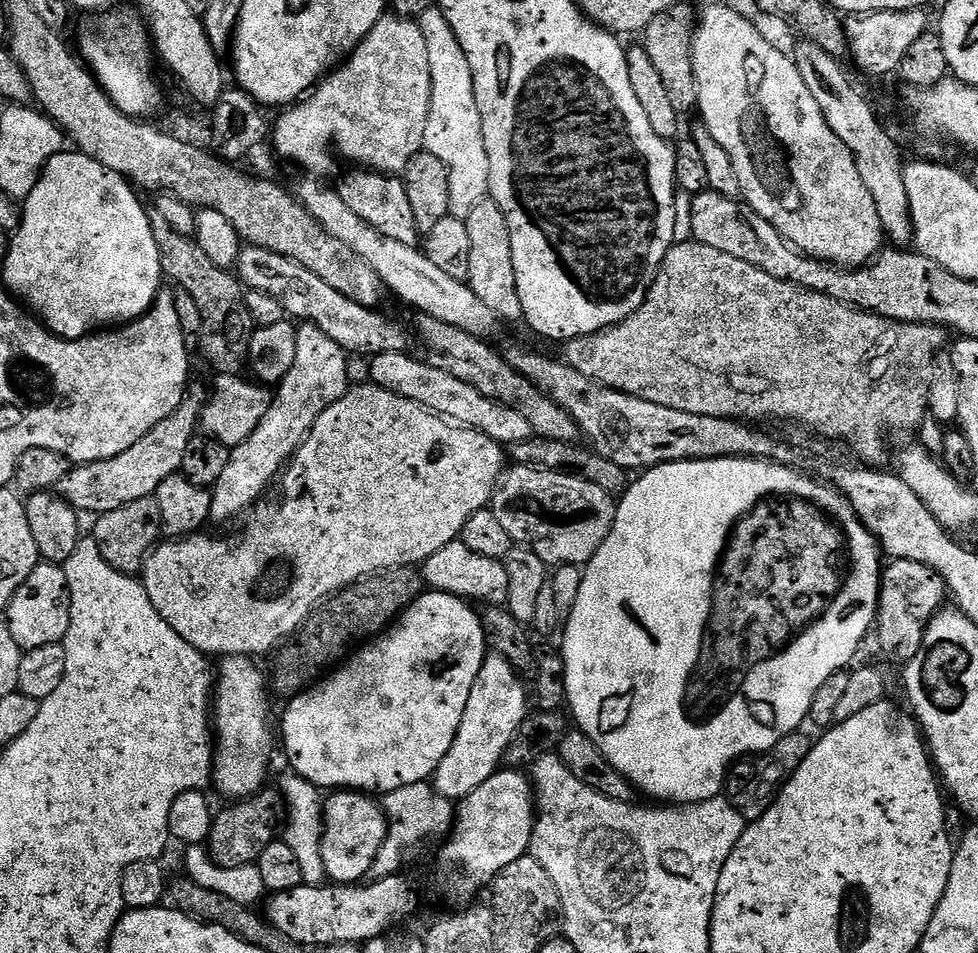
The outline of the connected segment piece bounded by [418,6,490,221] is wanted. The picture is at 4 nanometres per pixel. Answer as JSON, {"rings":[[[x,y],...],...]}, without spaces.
{"rings":[[[439,7],[426,10],[426,14],[418,17],[418,23],[426,42],[432,75],[432,115],[428,117],[424,139],[430,151],[448,168],[450,215],[456,220],[467,221],[475,204],[488,196],[490,183],[482,118],[476,101],[476,90],[471,85],[470,62]]]}

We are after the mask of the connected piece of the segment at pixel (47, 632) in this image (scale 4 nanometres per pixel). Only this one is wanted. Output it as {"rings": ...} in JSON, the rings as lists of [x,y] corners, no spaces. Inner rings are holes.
{"rings":[[[41,562],[12,596],[6,609],[6,623],[14,642],[22,650],[31,650],[61,643],[70,627],[68,579],[63,567],[56,562]]]}

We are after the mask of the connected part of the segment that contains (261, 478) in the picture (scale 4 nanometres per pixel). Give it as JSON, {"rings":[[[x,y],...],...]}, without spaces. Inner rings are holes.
{"rings":[[[304,322],[297,327],[296,330],[296,357],[294,358],[294,366],[290,366],[290,374],[286,374],[286,378],[281,380],[278,387],[274,392],[274,399],[269,403],[268,413],[262,418],[260,425],[254,430],[254,434],[250,434],[250,438],[246,438],[242,443],[235,445],[232,448],[232,457],[230,462],[226,462],[226,470],[222,470],[222,478],[218,478],[218,482],[211,489],[212,493],[212,520],[218,522],[218,520],[232,520],[235,516],[243,517],[245,513],[249,511],[269,491],[268,487],[273,487],[274,481],[283,473],[287,463],[296,454],[297,448],[303,440],[308,437],[308,431],[314,426],[314,422],[319,416],[327,410],[334,402],[338,402],[338,398],[342,398],[348,392],[350,387],[350,381],[348,381],[348,360],[343,348],[339,348],[337,344],[333,342],[326,334],[322,334],[322,330],[318,330],[316,325],[311,322]]]}

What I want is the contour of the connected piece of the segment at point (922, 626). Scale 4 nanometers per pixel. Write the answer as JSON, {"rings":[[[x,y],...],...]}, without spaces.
{"rings":[[[892,560],[880,577],[880,607],[876,609],[874,636],[880,639],[880,648],[892,660],[907,662],[918,654],[928,624],[945,607],[944,579],[922,562]]]}

